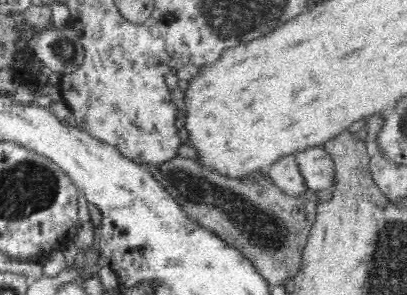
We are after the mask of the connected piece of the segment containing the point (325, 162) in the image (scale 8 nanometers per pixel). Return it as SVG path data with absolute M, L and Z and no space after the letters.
M323 145L306 147L295 154L295 159L306 189L329 188L333 164Z

